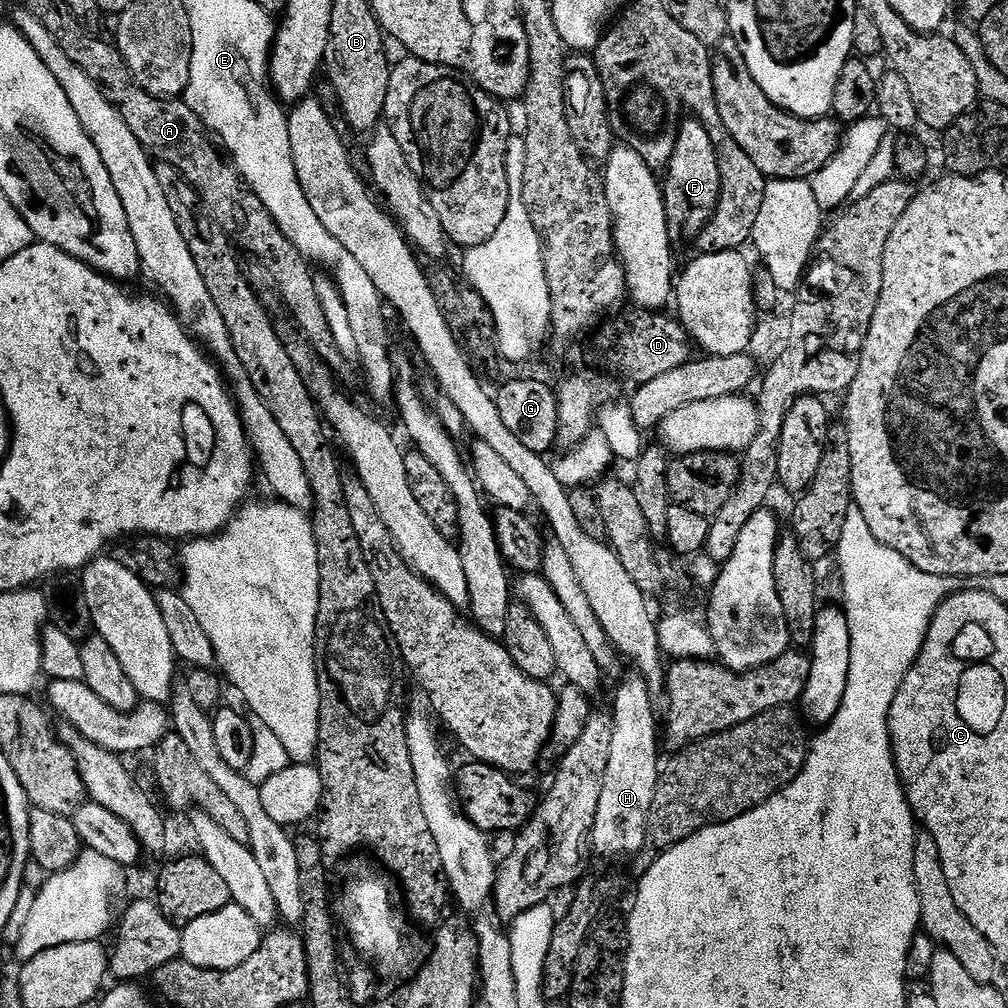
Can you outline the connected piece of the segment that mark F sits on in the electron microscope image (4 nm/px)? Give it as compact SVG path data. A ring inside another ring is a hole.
M688 119L676 129L674 154L670 154L670 162L662 176L668 233L674 242L694 242L712 221L720 204L720 167L712 136L701 120Z

